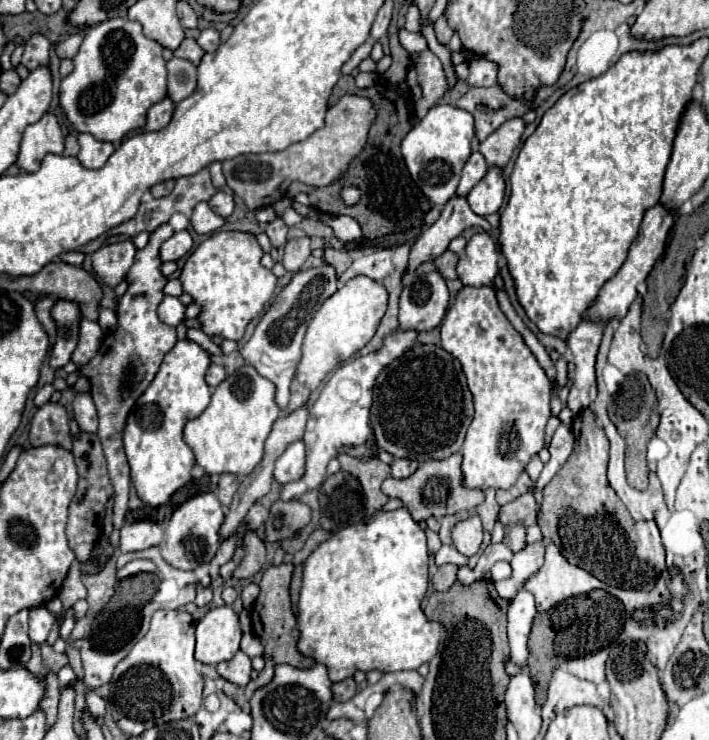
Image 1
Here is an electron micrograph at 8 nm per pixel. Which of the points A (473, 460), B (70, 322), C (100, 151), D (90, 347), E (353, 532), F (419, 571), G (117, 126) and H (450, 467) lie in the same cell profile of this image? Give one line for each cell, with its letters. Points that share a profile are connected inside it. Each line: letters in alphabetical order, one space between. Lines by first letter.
A
B
C
D
E F
G
H

